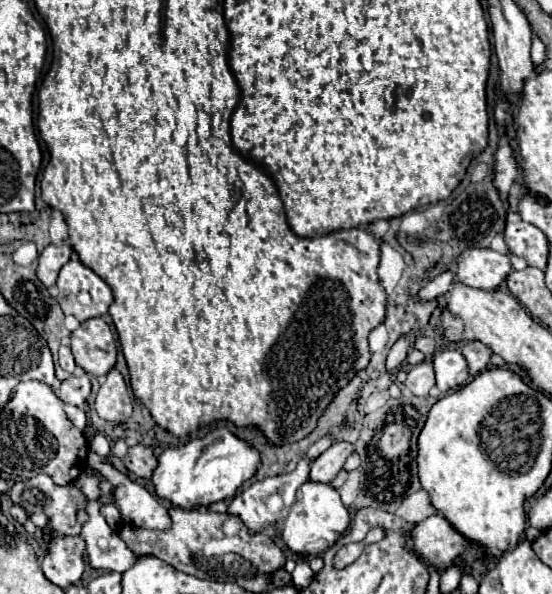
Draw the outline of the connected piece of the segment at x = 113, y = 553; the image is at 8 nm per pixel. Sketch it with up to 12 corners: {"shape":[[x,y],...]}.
{"shape":[[77,479],[89,505],[81,537],[93,569],[125,573],[139,555],[101,515],[99,479]]}

